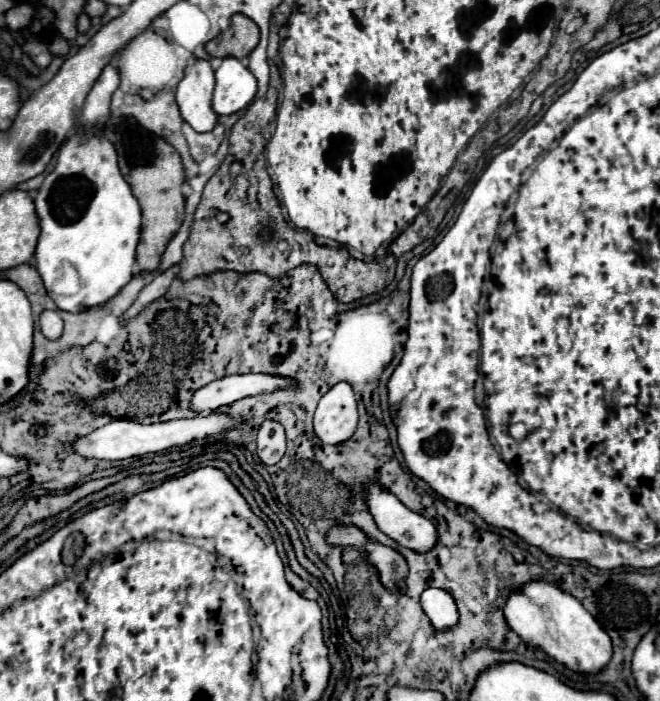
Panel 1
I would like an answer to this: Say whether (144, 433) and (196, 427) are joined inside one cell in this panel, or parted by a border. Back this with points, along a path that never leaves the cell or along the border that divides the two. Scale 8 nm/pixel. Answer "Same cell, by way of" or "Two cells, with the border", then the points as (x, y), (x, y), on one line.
Same cell, by way of (170, 430)

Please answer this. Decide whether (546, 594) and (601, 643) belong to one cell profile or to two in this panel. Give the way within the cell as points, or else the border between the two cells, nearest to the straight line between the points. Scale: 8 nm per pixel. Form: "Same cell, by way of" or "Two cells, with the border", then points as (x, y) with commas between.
Same cell, by way of (602, 642)

